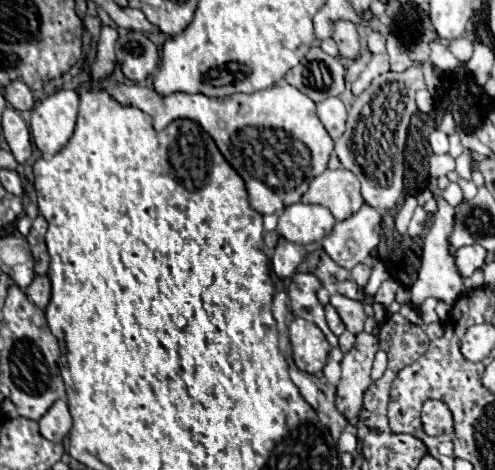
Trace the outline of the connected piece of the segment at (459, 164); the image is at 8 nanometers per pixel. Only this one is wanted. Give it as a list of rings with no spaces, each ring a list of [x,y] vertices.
[[[464,151],[460,157],[456,157],[456,171],[464,177],[464,179],[470,179],[470,173],[472,173],[472,153],[470,151]]]

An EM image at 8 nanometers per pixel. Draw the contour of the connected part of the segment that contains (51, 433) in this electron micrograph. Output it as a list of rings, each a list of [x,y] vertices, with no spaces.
[[[60,399],[56,401],[48,411],[46,415],[38,421],[40,425],[40,433],[48,439],[48,441],[54,441],[54,443],[62,443],[64,437],[68,435],[70,427],[72,427],[72,417],[68,413],[68,407],[66,403]]]

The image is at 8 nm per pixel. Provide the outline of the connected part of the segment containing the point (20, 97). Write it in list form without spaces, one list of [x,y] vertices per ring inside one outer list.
[[[10,81],[6,87],[4,87],[4,97],[6,101],[18,109],[18,111],[30,111],[32,105],[34,105],[34,97],[32,97],[32,91],[20,81]]]

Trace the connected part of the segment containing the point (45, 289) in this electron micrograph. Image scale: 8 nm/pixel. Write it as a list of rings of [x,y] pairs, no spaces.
[[[34,277],[34,281],[24,289],[26,297],[40,309],[46,309],[50,301],[50,279],[48,277]]]

